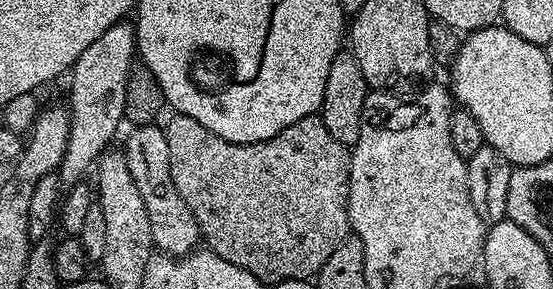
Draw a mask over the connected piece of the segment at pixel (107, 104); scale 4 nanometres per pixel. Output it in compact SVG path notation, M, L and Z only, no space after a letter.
M127 21L117 22L99 35L95 42L79 55L69 72L69 135L67 151L61 160L58 177L64 188L80 184L83 175L108 150L119 125L124 122L126 81L136 54L136 30Z

